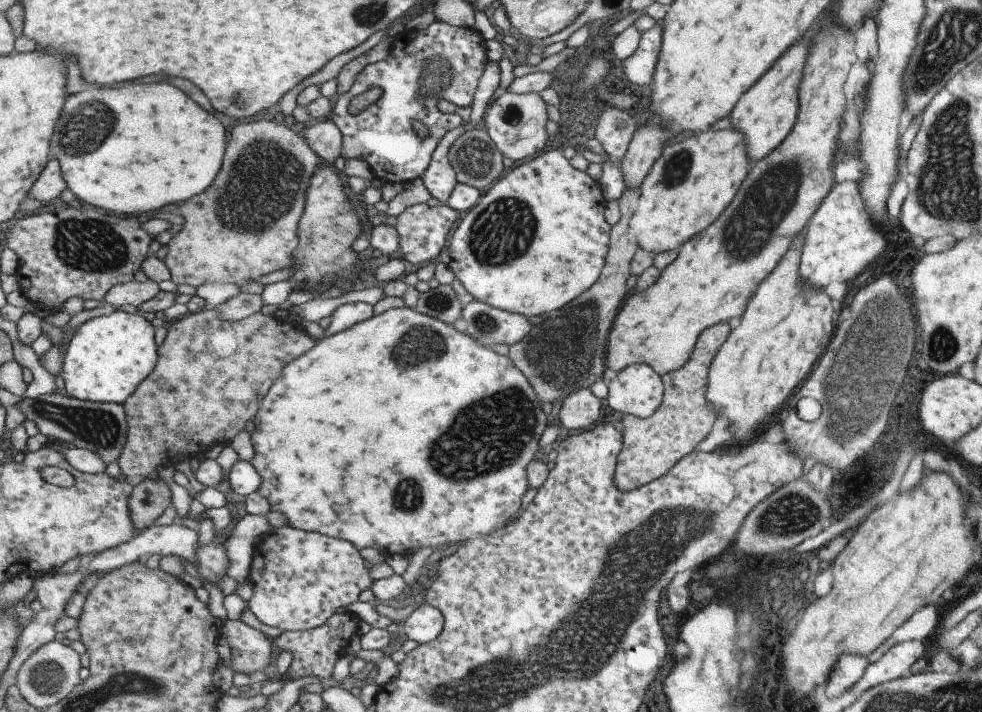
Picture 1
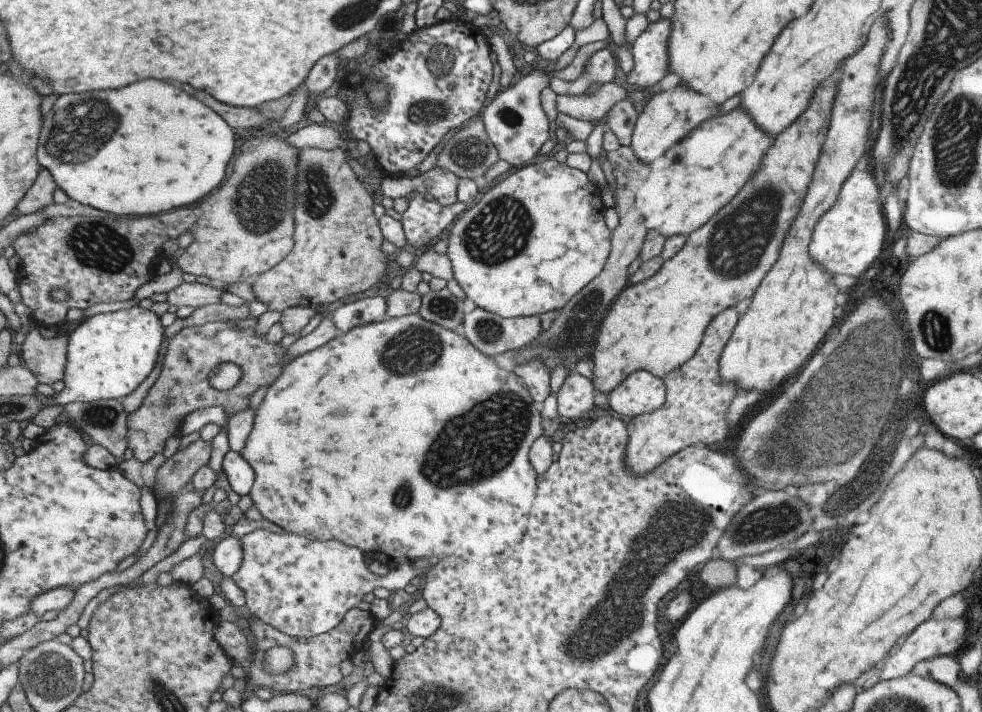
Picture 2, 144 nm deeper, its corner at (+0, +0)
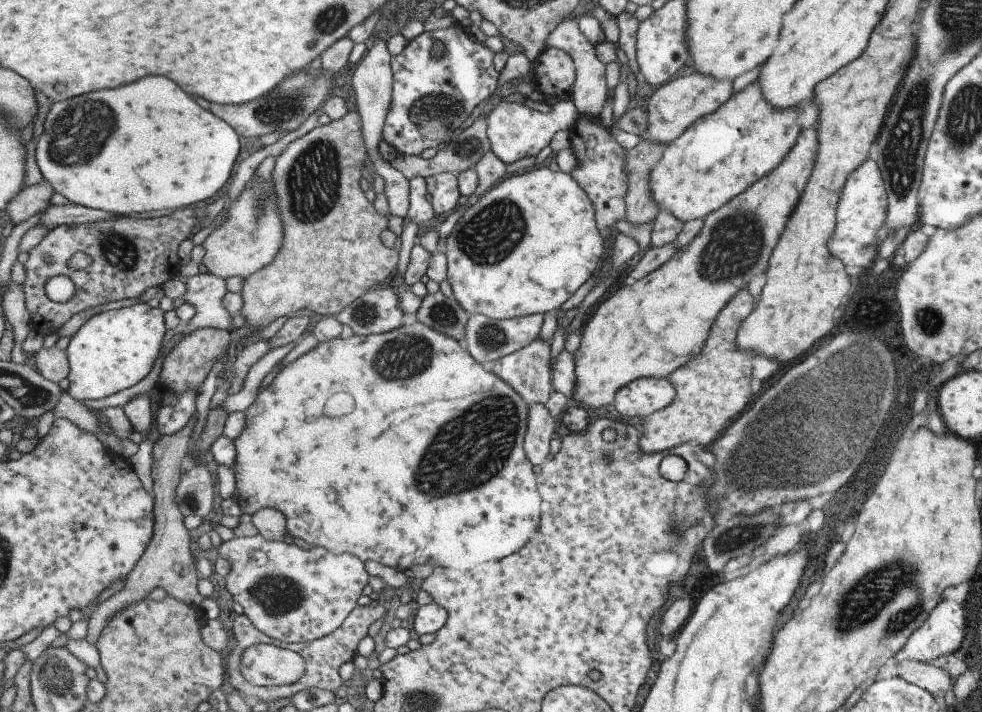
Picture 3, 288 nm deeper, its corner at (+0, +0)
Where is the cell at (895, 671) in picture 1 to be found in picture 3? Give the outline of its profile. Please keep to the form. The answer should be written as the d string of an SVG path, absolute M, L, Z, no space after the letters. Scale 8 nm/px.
M945 598L929 612L925 622L909 636L905 646L895 654L895 660L897 662L913 660L913 662L927 662L927 664L931 664L937 656L953 654L961 646L963 628L965 628L965 616L963 616L963 610L961 610L959 602Z

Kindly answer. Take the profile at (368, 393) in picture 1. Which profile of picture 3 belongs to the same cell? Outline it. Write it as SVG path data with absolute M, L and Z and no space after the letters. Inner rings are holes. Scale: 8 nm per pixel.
M423 322L405 324L399 330L387 334L355 334L351 338L337 338L327 344L319 344L309 354L301 356L293 364L281 370L271 386L267 386L255 404L247 410L247 426L243 434L235 440L237 464L235 464L235 502L241 512L255 516L265 506L277 508L287 518L287 530L293 538L303 538L315 548L335 550L335 554L355 554L363 562L375 560L387 568L405 572L415 564L431 564L445 568L463 568L475 570L487 562L499 562L499 558L519 552L541 526L541 508L543 496L539 486L539 474L533 470L531 458L525 456L523 440L529 430L531 404L503 378L493 372L487 372L467 346L443 332L429 328ZM371 374L391 374L393 378L371 378Z

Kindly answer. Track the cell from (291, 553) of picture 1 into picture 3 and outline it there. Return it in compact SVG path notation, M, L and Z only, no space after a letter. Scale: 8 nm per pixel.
M239 536L221 544L219 556L225 556L233 568L227 576L227 590L233 600L261 632L279 642L305 644L335 634L359 610L359 598L369 586L369 572L361 558L337 556L325 548L301 550L283 540Z

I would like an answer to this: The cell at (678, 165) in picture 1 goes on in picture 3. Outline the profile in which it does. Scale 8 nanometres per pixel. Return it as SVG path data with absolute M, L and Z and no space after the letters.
M755 82L747 84L739 92L733 92L731 98L713 114L695 120L663 150L661 160L655 164L647 178L651 198L655 200L655 206L659 206L659 212L667 212L683 224L689 220L705 220L711 212L725 206L731 198L747 190L751 184L759 182L763 176L775 170L775 166L779 166L783 156L795 144L801 130L801 126L795 122L797 114L797 106L791 110L771 110L771 106L767 106L763 96L759 94L759 86L755 86Z

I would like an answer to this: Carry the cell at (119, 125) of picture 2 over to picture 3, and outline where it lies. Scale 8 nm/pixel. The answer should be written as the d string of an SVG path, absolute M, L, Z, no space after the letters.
M147 76L119 90L101 90L53 102L35 158L43 178L71 204L119 216L179 210L183 206L205 206L213 202L219 190L229 184L239 150L241 138L227 120L199 106L199 102L173 80L165 76Z

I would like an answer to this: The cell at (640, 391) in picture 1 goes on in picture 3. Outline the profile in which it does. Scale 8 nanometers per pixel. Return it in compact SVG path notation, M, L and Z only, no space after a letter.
M639 378L629 382L615 394L613 406L621 416L645 418L667 408L673 402L675 394L677 392L667 378Z

